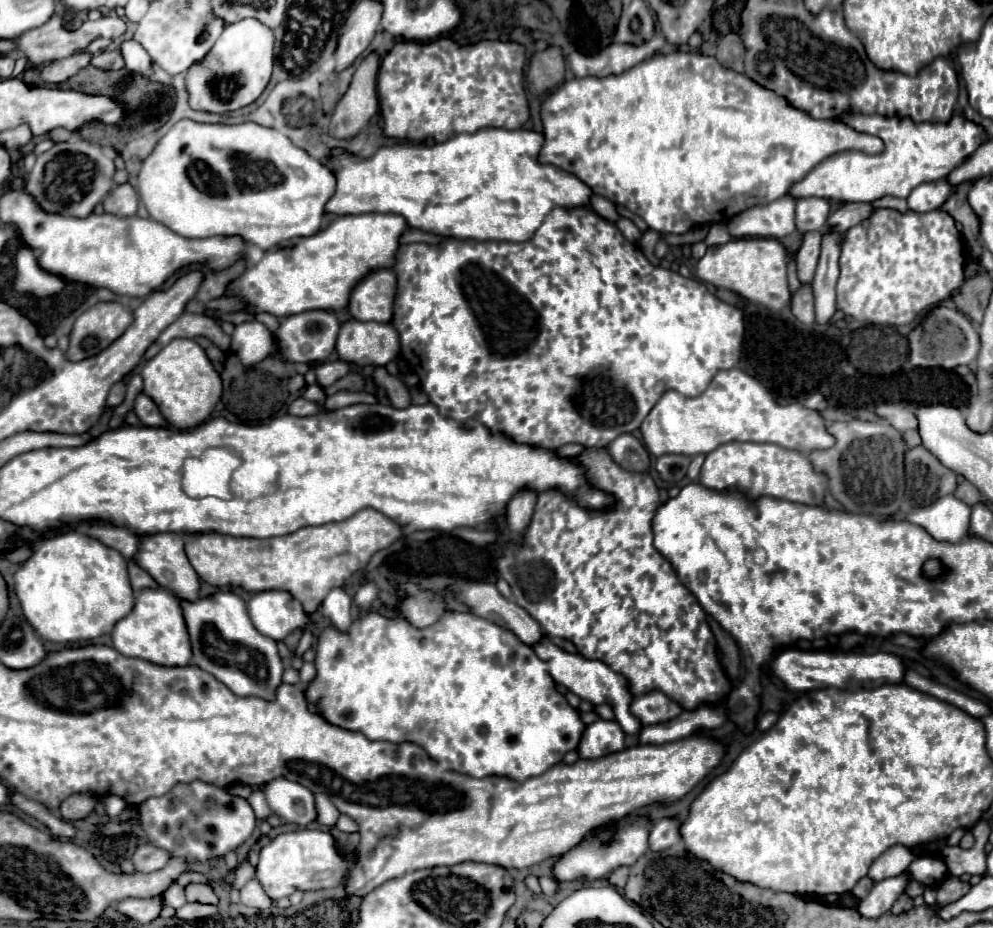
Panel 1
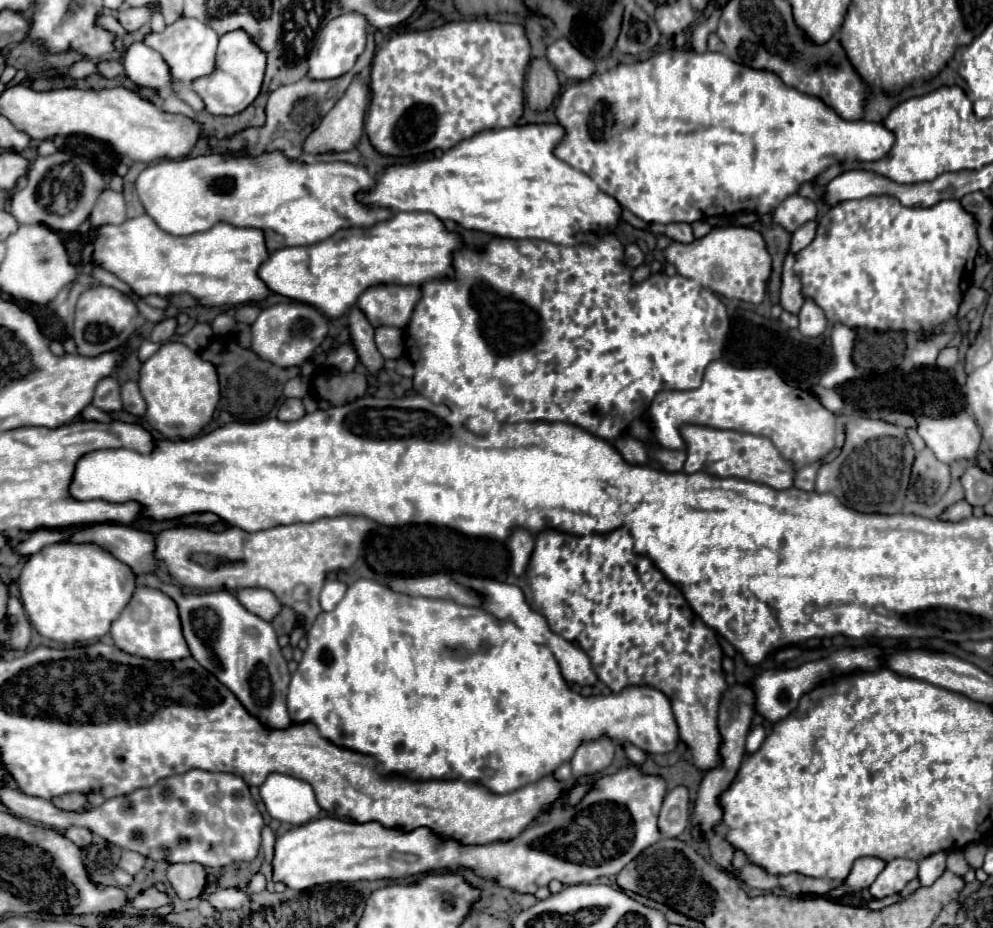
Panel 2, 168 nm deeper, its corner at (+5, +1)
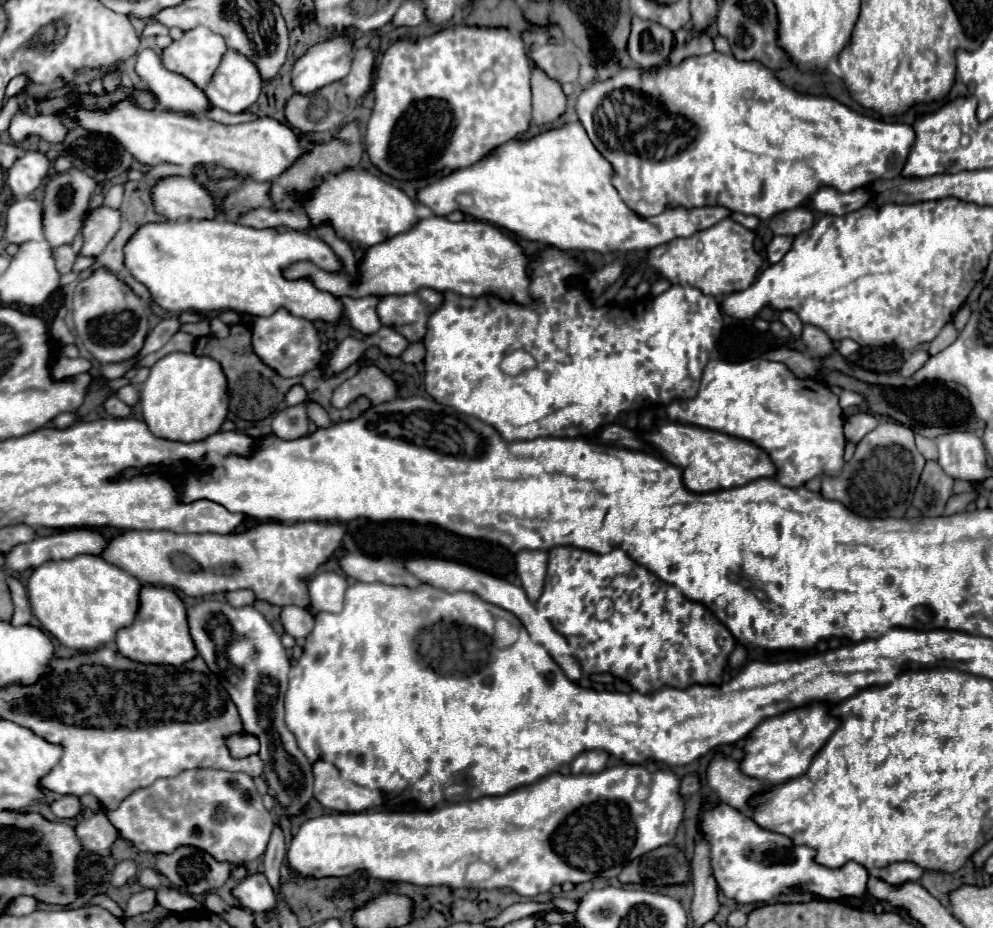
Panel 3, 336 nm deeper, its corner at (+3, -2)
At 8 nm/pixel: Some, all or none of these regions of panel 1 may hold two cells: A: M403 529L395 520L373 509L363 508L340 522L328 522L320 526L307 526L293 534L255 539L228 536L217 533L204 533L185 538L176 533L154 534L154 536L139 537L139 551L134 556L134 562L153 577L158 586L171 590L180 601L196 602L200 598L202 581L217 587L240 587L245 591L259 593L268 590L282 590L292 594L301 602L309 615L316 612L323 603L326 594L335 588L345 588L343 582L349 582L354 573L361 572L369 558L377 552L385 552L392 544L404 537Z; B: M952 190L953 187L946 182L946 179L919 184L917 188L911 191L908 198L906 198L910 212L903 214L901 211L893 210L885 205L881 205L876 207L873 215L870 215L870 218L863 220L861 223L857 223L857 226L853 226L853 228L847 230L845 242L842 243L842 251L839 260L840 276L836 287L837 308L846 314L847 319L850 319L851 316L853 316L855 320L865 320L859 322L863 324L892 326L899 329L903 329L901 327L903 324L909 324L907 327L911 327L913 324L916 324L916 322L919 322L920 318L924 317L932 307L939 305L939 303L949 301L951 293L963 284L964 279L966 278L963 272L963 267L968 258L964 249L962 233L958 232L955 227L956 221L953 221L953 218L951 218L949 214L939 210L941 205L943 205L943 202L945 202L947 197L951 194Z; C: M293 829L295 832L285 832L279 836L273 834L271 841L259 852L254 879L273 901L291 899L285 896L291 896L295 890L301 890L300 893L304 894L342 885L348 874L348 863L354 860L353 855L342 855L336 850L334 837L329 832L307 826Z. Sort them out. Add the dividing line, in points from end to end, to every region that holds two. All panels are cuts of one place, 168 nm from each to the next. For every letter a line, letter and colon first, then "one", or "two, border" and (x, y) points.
A: two, border (185, 538), (185, 556), (201, 581)
B: two, border (938, 209), (925, 212), (910, 211)
C: one

